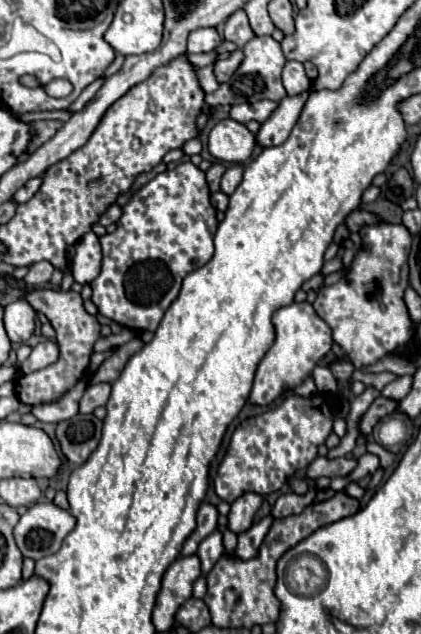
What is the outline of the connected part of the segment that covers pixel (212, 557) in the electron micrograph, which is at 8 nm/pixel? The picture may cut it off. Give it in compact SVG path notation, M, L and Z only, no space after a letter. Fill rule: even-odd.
M214 531L212 535L208 535L200 547L198 547L198 559L200 559L200 567L202 567L202 573L206 575L214 563L218 563L218 559L224 555L224 545L222 545L222 533L220 531Z

